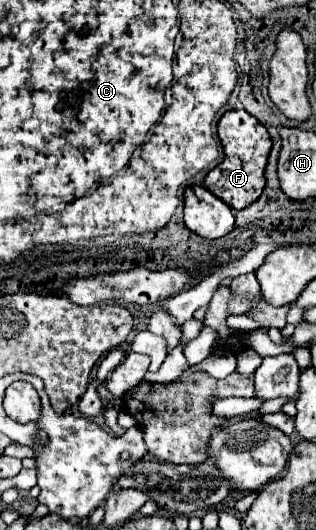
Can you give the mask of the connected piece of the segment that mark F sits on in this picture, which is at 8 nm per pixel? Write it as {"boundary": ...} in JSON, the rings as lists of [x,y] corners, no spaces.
{"boundary":[[[228,110],[218,122],[218,136],[224,146],[224,160],[206,174],[204,186],[212,194],[218,194],[228,206],[236,210],[246,208],[262,194],[266,184],[264,168],[272,148],[270,134],[260,124],[260,120],[248,114],[246,110]]]}

